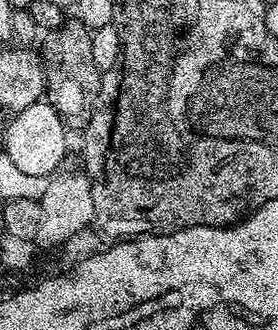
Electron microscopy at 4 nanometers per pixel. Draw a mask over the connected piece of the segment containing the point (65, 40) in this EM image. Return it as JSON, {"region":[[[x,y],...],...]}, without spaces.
{"region":[[[79,21],[62,22],[44,36],[45,48],[40,48],[45,71],[46,102],[61,115],[66,122],[88,120],[102,85],[103,72],[98,69],[95,57],[91,54],[93,32]]]}

